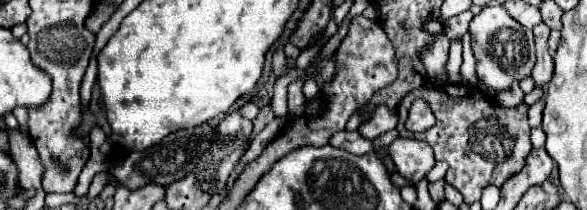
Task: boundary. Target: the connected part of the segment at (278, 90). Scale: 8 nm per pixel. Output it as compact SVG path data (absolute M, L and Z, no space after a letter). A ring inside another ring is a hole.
M295 69L295 71L291 71L291 73L288 73L275 82L274 94L270 105L276 117L285 117L287 115L287 86L299 76L305 74L306 71L307 69Z

